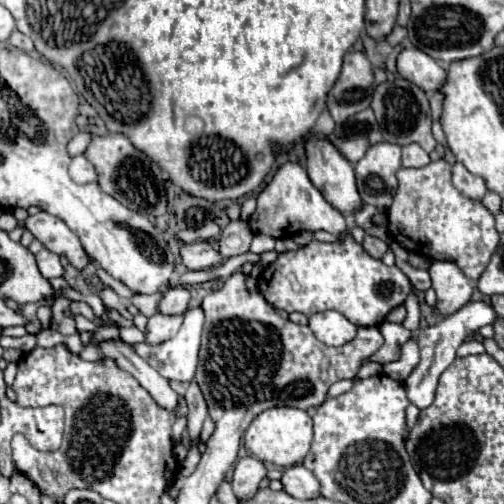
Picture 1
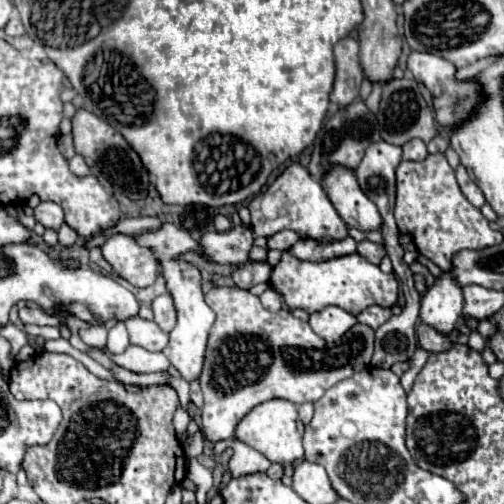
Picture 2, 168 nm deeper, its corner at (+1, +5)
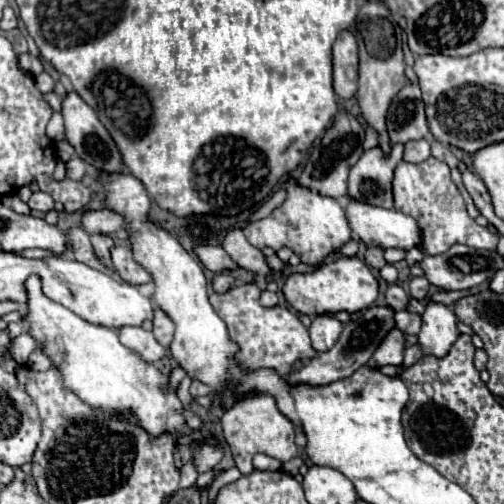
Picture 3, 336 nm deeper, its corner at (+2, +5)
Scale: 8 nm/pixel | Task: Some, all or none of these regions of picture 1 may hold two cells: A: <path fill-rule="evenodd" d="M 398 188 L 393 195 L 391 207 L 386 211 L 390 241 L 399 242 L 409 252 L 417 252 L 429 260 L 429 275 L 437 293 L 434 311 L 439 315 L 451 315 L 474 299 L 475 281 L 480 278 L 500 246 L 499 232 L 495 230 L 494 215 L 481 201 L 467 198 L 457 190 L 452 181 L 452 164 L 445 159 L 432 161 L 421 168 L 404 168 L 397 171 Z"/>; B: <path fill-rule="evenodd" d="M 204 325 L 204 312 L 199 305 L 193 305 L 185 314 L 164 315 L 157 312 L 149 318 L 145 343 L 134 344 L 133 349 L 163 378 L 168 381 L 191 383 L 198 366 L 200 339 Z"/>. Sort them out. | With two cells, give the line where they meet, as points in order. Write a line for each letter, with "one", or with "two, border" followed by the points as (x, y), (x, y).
A: two, border (430, 262), (434, 259), (450, 259), (474, 282)
B: two, border (184, 315), (174, 335), (158, 343), (145, 343)

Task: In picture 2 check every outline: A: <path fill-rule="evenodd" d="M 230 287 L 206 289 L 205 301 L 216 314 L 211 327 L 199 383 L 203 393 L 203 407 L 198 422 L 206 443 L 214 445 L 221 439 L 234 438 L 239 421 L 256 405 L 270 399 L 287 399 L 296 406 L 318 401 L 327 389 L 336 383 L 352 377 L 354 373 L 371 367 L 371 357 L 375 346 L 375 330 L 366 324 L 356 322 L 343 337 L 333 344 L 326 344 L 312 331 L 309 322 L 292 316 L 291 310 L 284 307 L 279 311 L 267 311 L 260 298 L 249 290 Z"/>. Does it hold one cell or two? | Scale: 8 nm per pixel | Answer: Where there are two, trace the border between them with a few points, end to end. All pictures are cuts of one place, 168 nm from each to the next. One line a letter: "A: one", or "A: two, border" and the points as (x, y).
A: one

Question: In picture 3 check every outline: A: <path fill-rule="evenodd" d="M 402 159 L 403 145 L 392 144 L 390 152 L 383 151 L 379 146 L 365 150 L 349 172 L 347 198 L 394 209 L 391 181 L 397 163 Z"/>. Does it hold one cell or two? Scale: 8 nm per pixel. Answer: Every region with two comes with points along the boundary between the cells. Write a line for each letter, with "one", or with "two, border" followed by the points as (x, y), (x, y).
A: one

